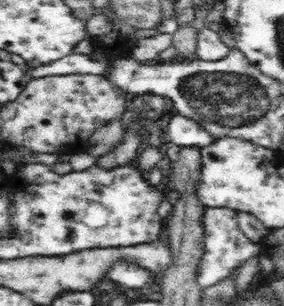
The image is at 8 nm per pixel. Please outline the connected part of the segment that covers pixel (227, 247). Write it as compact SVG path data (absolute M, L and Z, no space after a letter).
M222 207L204 208L199 219L199 226L204 236L204 249L198 267L197 280L203 288L212 287L212 285L218 285L220 281L230 279L232 275L239 273L244 263L248 263L256 255L261 255L259 245L249 240L240 228L237 211Z

